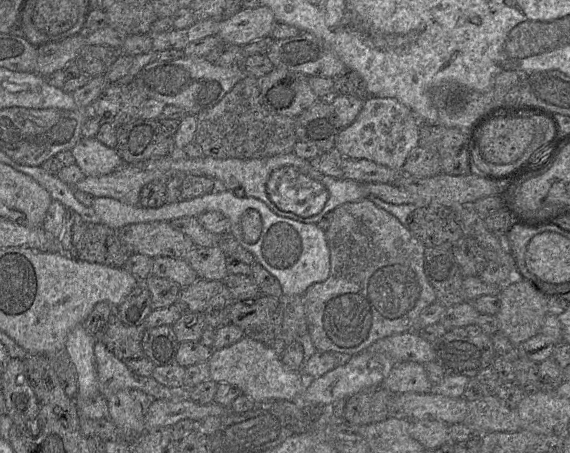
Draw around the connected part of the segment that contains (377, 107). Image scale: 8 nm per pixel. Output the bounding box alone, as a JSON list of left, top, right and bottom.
[335,96,420,171]

